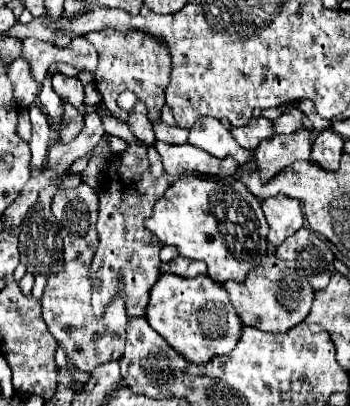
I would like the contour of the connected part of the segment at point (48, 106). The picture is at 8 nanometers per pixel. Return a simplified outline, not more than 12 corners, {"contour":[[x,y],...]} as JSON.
{"contour":[[47,73],[39,103],[53,129],[59,131],[63,105]]}

